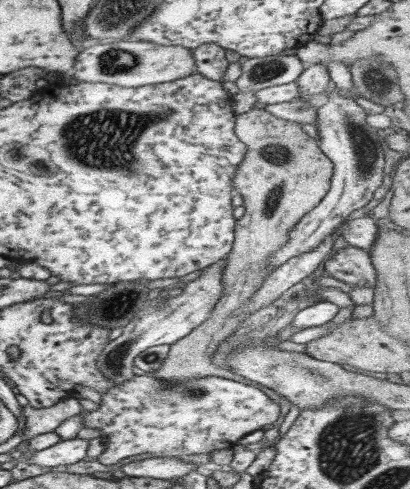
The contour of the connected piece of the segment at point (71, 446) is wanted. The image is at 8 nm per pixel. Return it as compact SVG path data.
M76 437L71 440L61 440L35 452L30 462L48 468L65 468L69 464L76 464L86 459L87 446L89 446L88 440Z

